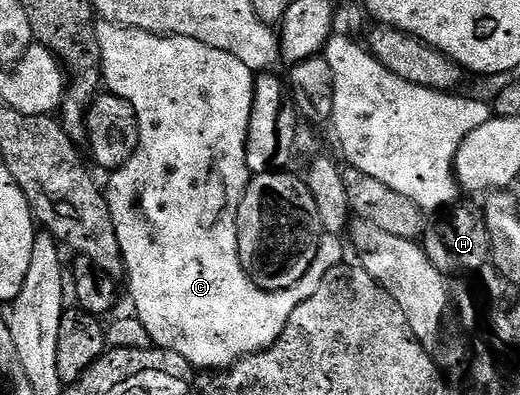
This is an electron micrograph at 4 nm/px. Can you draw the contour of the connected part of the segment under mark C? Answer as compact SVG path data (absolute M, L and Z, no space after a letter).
M103 21L97 26L97 41L103 62L102 86L110 94L121 97L129 101L129 105L133 105L133 113L137 117L139 126L139 144L133 157L129 157L129 161L125 161L125 165L121 165L116 171L110 172L108 179L111 180L108 181L107 187L105 183L109 213L113 217L113 229L117 229L117 241L121 245L123 254L125 291L126 294L127 291L131 294L131 299L135 302L134 314L138 316L142 325L145 325L154 346L185 357L185 361L189 361L196 369L226 369L233 366L238 359L245 358L246 355L272 347L281 337L289 317L293 317L293 309L297 309L301 301L309 301L309 297L317 293L325 273L329 273L329 269L338 267L344 262L345 255L343 255L344 240L338 235L324 234L319 240L317 257L313 257L313 265L309 265L309 273L305 273L305 277L301 277L297 285L289 285L289 289L280 291L261 289L247 276L241 265L239 238L237 237L237 209L241 205L241 197L248 183L253 178L251 172L247 170L247 134L253 113L256 72L251 71L249 65L245 65L245 61L237 61L233 53L225 53L221 49L209 49L209 45L201 45L201 41L193 41L189 37L180 35L154 35L141 29L122 27L116 23Z

